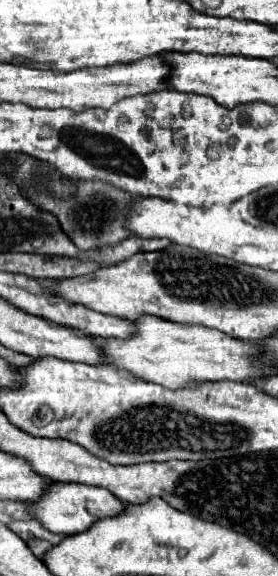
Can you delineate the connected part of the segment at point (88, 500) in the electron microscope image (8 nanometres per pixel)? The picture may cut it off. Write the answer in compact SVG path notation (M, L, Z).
M53 482L53 484L37 502L29 502L29 506L31 506L31 514L47 530L51 530L55 534L79 534L79 532L85 532L95 522L99 522L103 518L111 518L115 514L121 514L127 508L125 502L121 502L109 490L99 488L99 486L85 486L85 484L73 484L73 482L69 482L69 484Z

